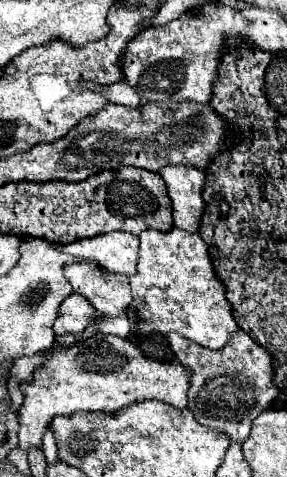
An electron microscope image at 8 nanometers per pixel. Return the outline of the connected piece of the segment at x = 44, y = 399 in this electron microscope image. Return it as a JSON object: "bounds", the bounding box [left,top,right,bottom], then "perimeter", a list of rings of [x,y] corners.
{"bounds":[19,336,187,450],"perimeter":[[[93,336],[91,338],[91,346],[85,348],[87,342],[75,344],[71,348],[53,348],[51,352],[45,354],[47,362],[43,368],[39,368],[35,372],[35,380],[31,384],[23,384],[23,394],[25,394],[25,402],[19,410],[19,448],[21,450],[31,450],[31,448],[41,448],[41,438],[43,438],[43,428],[47,428],[47,424],[51,424],[53,416],[65,414],[77,414],[77,412],[117,412],[129,404],[135,402],[143,402],[143,400],[161,400],[167,402],[175,408],[187,408],[187,368],[183,368],[183,364],[179,364],[177,360],[173,362],[157,362],[151,360],[147,356],[143,356],[143,352],[139,352],[139,348],[135,348],[135,344],[127,344],[125,338],[119,336]]]}

